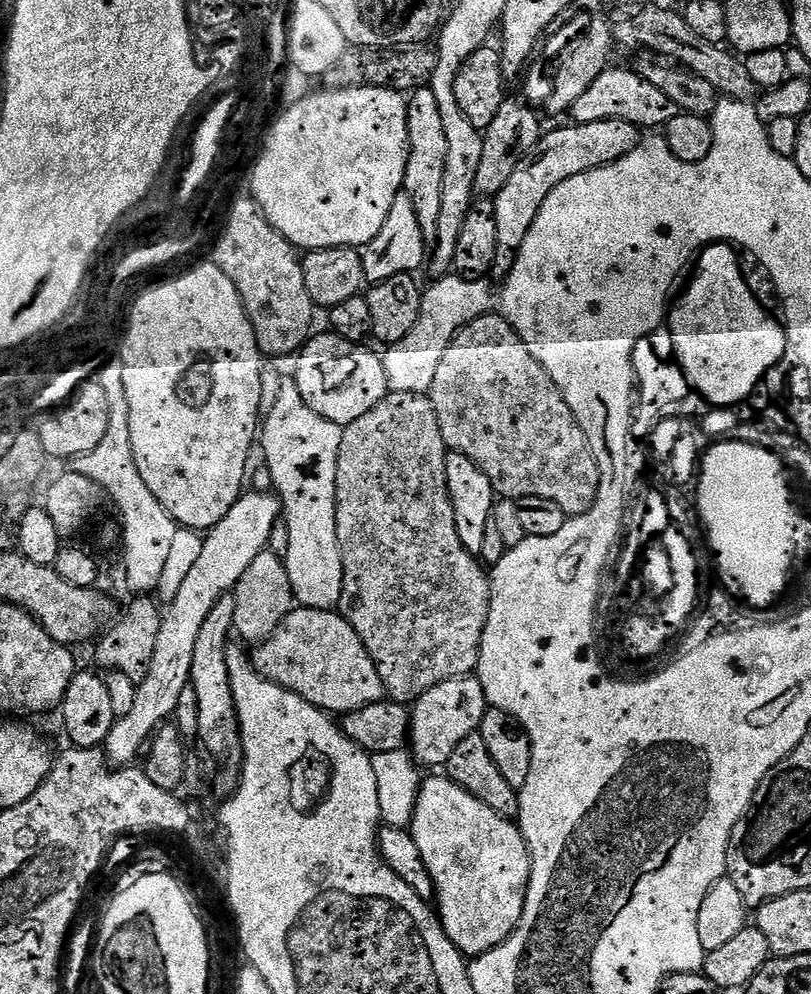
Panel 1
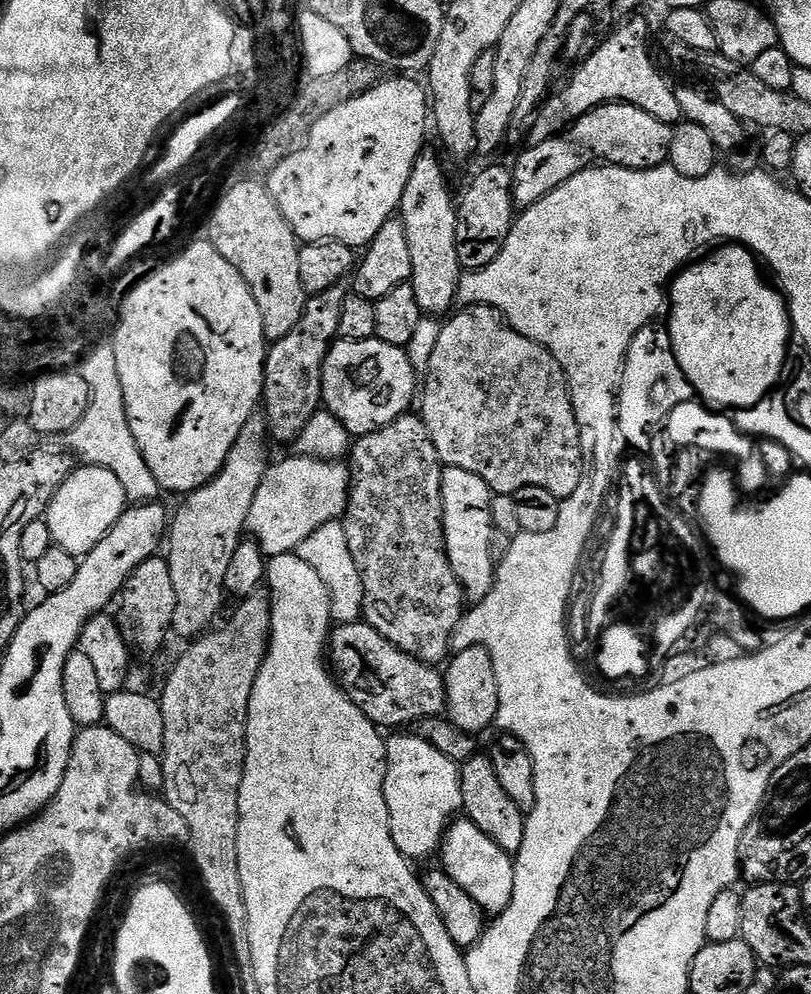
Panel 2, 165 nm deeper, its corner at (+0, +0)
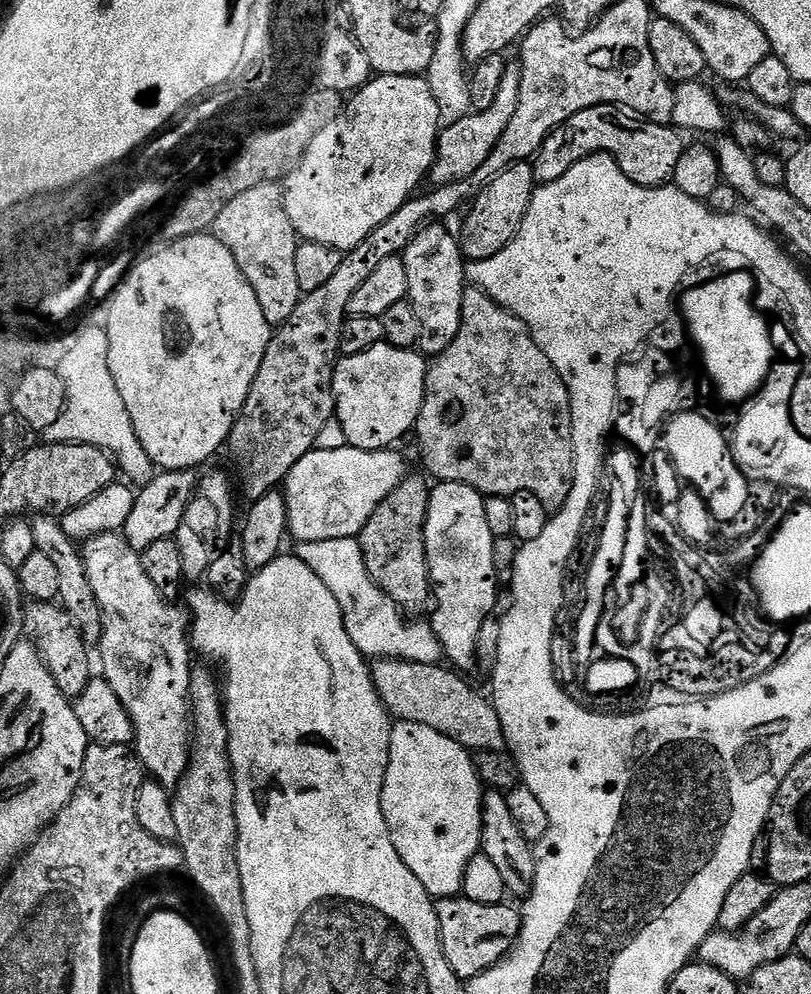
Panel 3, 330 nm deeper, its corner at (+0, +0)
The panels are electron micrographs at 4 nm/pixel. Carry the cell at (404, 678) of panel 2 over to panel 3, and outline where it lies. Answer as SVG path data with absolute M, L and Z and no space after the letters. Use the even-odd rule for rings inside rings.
M377 659L371 665L372 681L386 706L388 715L397 721L418 722L454 738L473 753L505 751L504 731L496 706L487 695L475 692L459 671L443 663L422 665L418 662Z

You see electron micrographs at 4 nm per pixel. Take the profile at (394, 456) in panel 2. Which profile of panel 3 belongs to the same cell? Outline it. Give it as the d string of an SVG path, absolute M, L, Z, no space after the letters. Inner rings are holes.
M405 475L390 498L370 514L370 522L366 522L358 537L370 578L401 610L422 607L429 603L432 594L424 537L430 484L420 476Z

